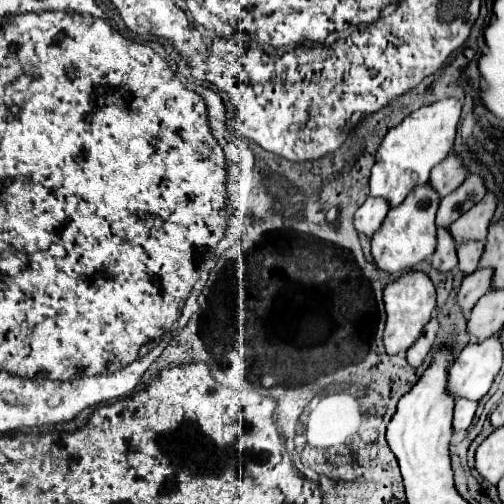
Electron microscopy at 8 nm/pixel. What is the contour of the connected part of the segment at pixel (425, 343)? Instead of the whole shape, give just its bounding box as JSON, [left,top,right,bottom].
[406,316,438,368]

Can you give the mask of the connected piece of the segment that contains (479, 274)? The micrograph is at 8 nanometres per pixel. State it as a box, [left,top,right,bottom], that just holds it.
[456,268,492,316]

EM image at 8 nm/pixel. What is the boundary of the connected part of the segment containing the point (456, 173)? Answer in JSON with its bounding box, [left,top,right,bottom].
[430,154,466,198]

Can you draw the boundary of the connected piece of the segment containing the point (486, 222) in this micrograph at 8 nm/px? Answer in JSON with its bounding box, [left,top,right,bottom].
[450,192,496,244]

